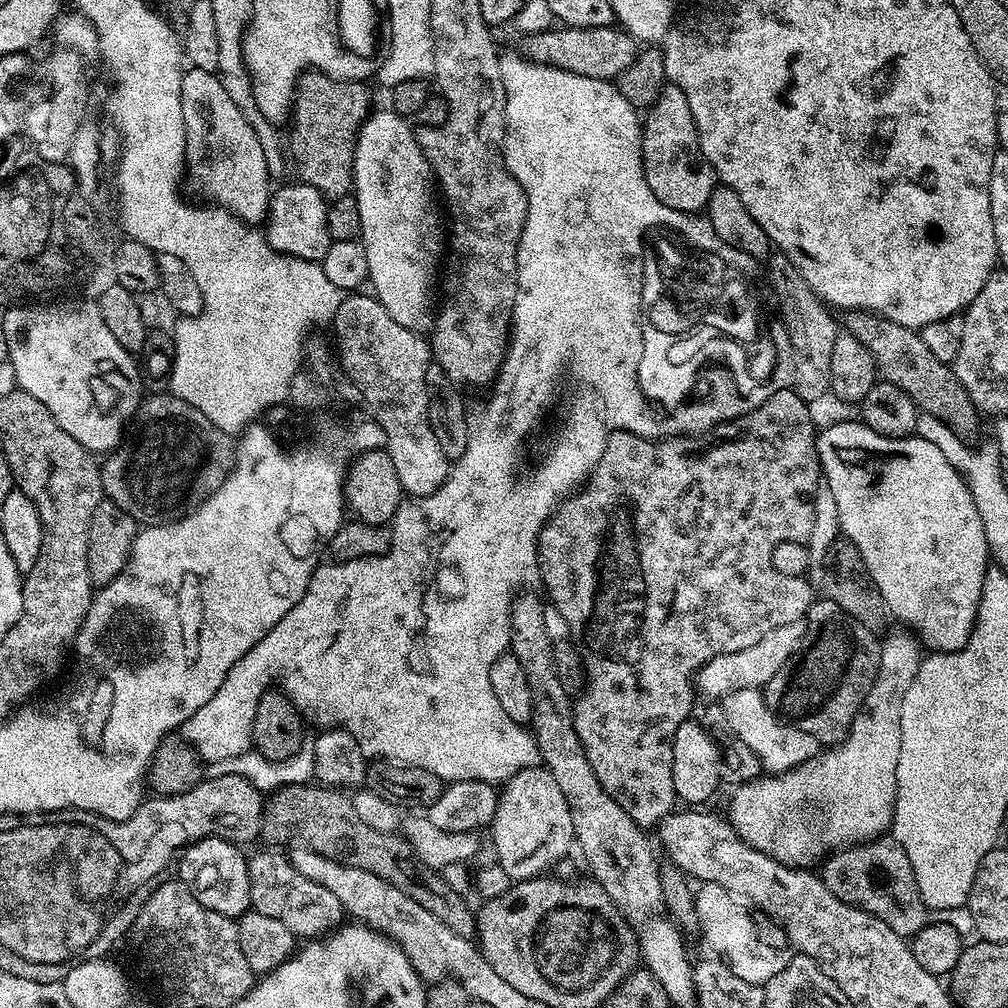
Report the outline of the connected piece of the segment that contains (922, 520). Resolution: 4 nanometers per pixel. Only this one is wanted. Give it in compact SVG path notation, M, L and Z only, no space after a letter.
M859 419L840 420L837 424L830 425L829 428L821 427L816 433L816 453L820 459L823 483L830 486L830 494L834 494L835 505L838 506L836 521L840 524L843 539L848 540L861 552L862 561L865 563L874 586L881 591L887 611L893 617L896 615L902 621L915 626L918 630L914 630L920 637L923 647L933 653L957 652L959 648L964 648L976 625L976 615L982 598L982 582L990 567L990 553L986 530L982 526L982 514L978 514L978 506L960 471L950 462L946 462L946 454L942 454L942 450L938 450L938 446L933 442L928 442L926 438L915 434L903 438L890 438L870 430Z

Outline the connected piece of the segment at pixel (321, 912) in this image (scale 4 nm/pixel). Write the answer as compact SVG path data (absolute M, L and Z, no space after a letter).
M256 852L247 857L250 874L252 908L258 914L267 914L283 922L298 938L319 938L335 929L345 919L346 913L338 894L330 894L316 878L308 877L295 868L280 852Z

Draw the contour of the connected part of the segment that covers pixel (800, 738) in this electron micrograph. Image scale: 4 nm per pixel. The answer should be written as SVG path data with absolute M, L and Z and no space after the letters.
M743 688L726 694L719 701L718 707L724 711L727 731L732 732L754 754L758 754L761 769L765 773L788 772L806 761L812 760L821 751L822 745L814 738L814 734L806 734L806 730L795 728L787 720L781 718L770 705L764 701L765 693L759 688Z

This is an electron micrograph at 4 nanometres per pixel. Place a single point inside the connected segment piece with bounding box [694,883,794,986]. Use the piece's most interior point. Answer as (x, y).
(752, 944)

